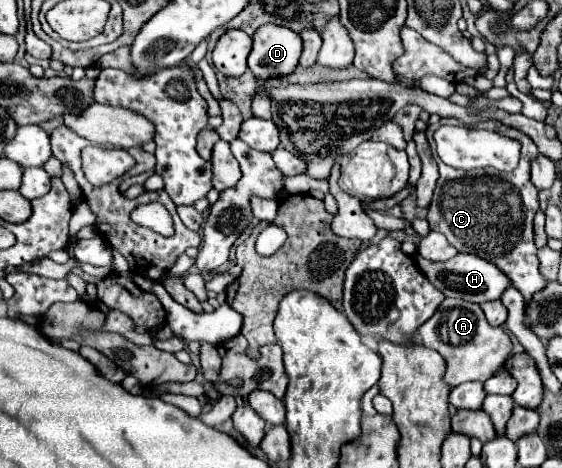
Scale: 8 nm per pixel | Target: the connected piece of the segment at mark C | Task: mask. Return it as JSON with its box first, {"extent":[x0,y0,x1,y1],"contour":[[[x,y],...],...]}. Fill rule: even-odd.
{"extent":[428,121,546,301],"contour":[[[480,121],[476,123],[476,127],[496,131],[510,139],[518,139],[522,145],[520,163],[514,171],[504,171],[504,177],[502,171],[496,171],[492,167],[468,173],[438,163],[440,179],[434,191],[434,199],[428,207],[428,223],[432,231],[444,233],[446,239],[460,253],[474,253],[496,263],[528,301],[536,291],[546,285],[544,277],[538,271],[532,231],[532,219],[538,211],[538,189],[530,181],[530,161],[538,155],[538,149],[528,135],[500,121]]]}

